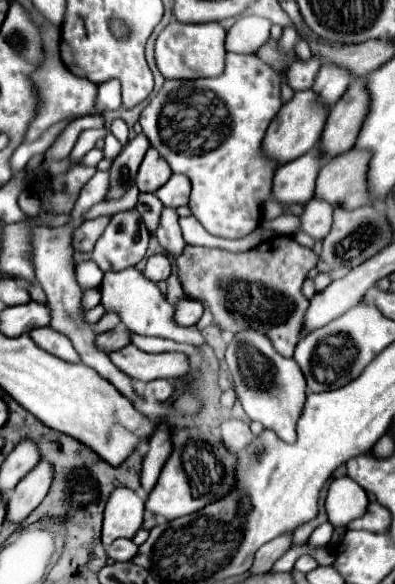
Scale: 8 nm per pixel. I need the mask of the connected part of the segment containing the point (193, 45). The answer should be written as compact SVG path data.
M173 20L155 42L155 62L159 72L167 80L195 80L207 76L219 76L225 70L225 36L221 24L181 24Z

